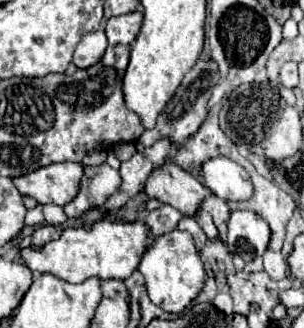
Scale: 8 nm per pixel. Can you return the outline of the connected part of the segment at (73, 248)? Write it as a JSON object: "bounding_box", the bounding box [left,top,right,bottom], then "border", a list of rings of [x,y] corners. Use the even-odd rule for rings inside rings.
{"bounding_box":[19,219,149,283],"border":[[[101,219],[93,225],[83,225],[83,227],[67,227],[59,239],[45,243],[41,249],[35,245],[29,245],[19,251],[19,259],[33,271],[33,273],[51,273],[63,281],[69,283],[83,283],[89,277],[99,277],[99,279],[127,279],[139,265],[141,253],[145,251],[145,245],[149,241],[149,229],[143,223],[115,223]]]}

